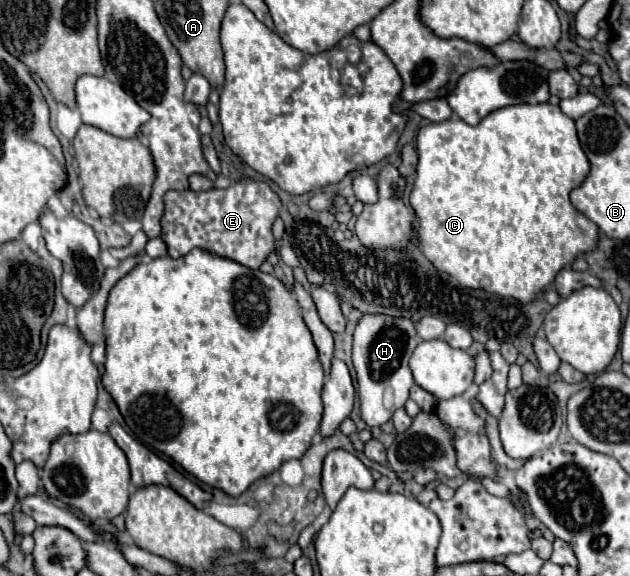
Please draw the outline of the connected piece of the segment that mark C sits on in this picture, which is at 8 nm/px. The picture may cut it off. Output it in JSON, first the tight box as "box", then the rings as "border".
{"box":[409,103,599,301],"border":[[[551,103],[509,105],[509,107],[501,107],[497,111],[491,111],[477,125],[467,125],[459,117],[451,117],[451,119],[441,121],[441,123],[429,123],[429,125],[421,127],[419,133],[417,133],[417,153],[419,153],[417,177],[415,177],[415,183],[413,183],[413,191],[409,195],[409,205],[413,207],[413,211],[419,219],[419,229],[417,229],[419,231],[419,247],[423,251],[423,255],[427,255],[427,259],[435,265],[435,269],[447,271],[451,277],[459,279],[459,283],[463,283],[463,287],[483,289],[483,291],[491,291],[495,295],[523,299],[523,301],[535,299],[537,295],[543,293],[545,287],[549,287],[553,283],[555,275],[565,265],[569,265],[577,255],[595,249],[597,237],[599,237],[597,225],[591,223],[569,201],[571,189],[579,187],[579,183],[583,183],[583,179],[587,177],[589,161],[587,161],[587,157],[585,157],[585,153],[579,145],[575,121],[571,117],[567,117],[559,109],[559,105],[551,105]]]}

